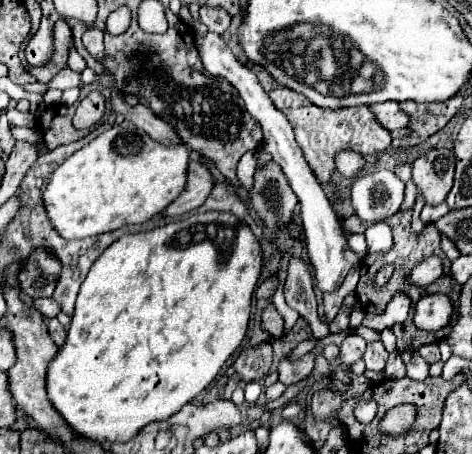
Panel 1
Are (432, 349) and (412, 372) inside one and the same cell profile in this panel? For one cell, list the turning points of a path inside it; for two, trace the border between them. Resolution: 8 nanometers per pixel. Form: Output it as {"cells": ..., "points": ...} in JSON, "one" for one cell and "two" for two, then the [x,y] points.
{"cells":"two","points":[[416,351],[419,352],[419,354],[423,358],[425,358],[429,365]]}

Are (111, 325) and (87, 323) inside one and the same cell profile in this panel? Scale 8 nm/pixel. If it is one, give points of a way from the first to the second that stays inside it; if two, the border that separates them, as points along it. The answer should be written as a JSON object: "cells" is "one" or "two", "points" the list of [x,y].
{"cells":"one","points":[[99,312]]}

